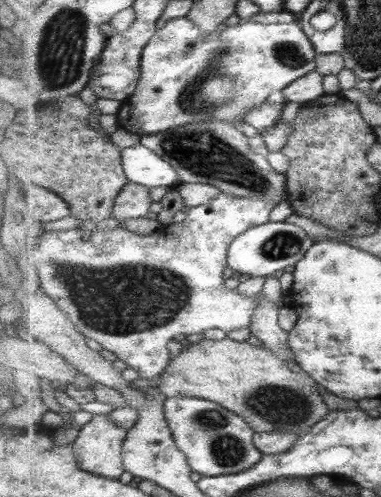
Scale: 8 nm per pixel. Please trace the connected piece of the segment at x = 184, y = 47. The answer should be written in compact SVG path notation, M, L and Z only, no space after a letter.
M178 17L169 20L162 29L160 29L145 46L143 55L142 74L135 93L131 95L125 102L125 105L119 110L117 115L117 125L124 128L126 131L135 133L138 136L155 135L157 133L165 133L178 127L189 125L190 123L203 123L210 119L218 119L225 123L230 123L237 128L240 128L246 122L246 113L254 110L254 107L263 105L275 91L283 91L289 87L293 82L305 77L308 73L317 69L316 62L316 47L312 39L305 33L304 28L299 21L292 23L273 23L265 25L265 23L255 23L255 21L240 21L236 25L229 25L223 31L213 30L209 35L203 34L203 31L187 17Z

